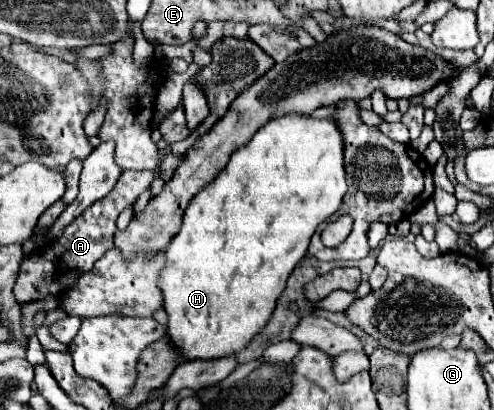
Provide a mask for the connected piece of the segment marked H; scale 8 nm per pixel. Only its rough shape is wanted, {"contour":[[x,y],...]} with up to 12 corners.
{"contour":[[272,117],[158,287],[188,359],[266,325],[346,195],[332,117]]}

